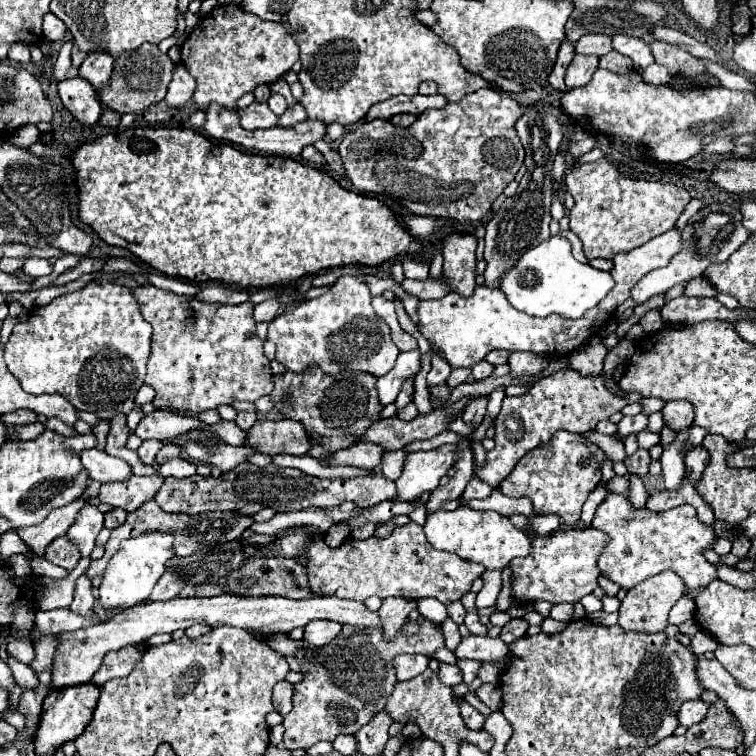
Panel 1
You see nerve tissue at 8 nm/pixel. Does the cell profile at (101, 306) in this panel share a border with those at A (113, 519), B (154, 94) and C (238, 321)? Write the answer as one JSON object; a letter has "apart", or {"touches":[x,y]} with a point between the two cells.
{"A":"apart","B":"apart","C":{"touches":[151,332]}}

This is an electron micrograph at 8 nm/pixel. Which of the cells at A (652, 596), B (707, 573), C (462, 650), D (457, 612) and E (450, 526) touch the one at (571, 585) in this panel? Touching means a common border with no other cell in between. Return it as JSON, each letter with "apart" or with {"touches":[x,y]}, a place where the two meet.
{"A":"apart","B":{"touches":[603,547]},"C":"apart","D":"apart","E":{"touches":[524,556]}}

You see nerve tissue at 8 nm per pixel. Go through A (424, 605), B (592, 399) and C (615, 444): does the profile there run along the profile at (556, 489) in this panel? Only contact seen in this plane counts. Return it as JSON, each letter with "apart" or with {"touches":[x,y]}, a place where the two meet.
{"A":"apart","B":{"touches":[537,447]},"C":{"touches":[595,445]}}

